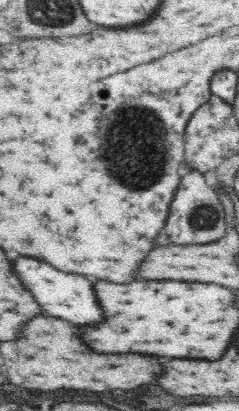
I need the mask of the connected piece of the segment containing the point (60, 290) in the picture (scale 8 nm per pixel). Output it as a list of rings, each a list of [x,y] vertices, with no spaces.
[[[18,259],[18,273],[26,287],[36,295],[40,305],[54,317],[68,319],[72,323],[104,323],[106,313],[98,303],[94,285],[88,277],[76,273],[62,273],[52,265],[38,259]]]

